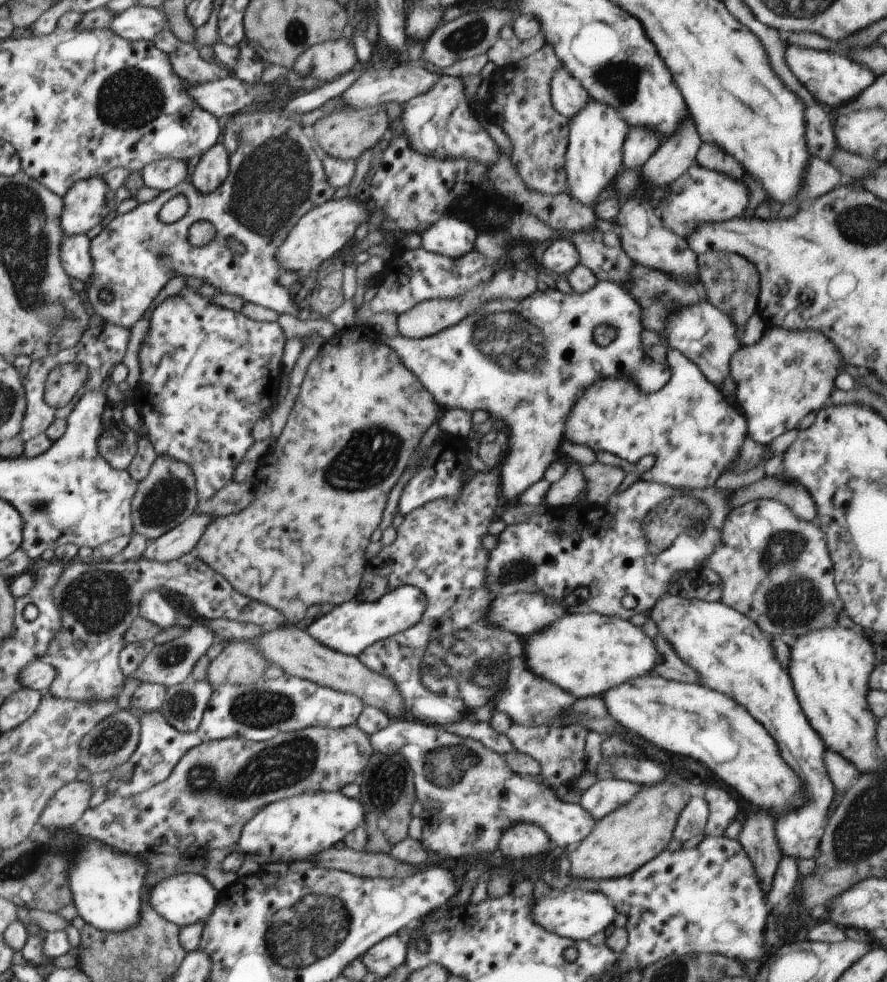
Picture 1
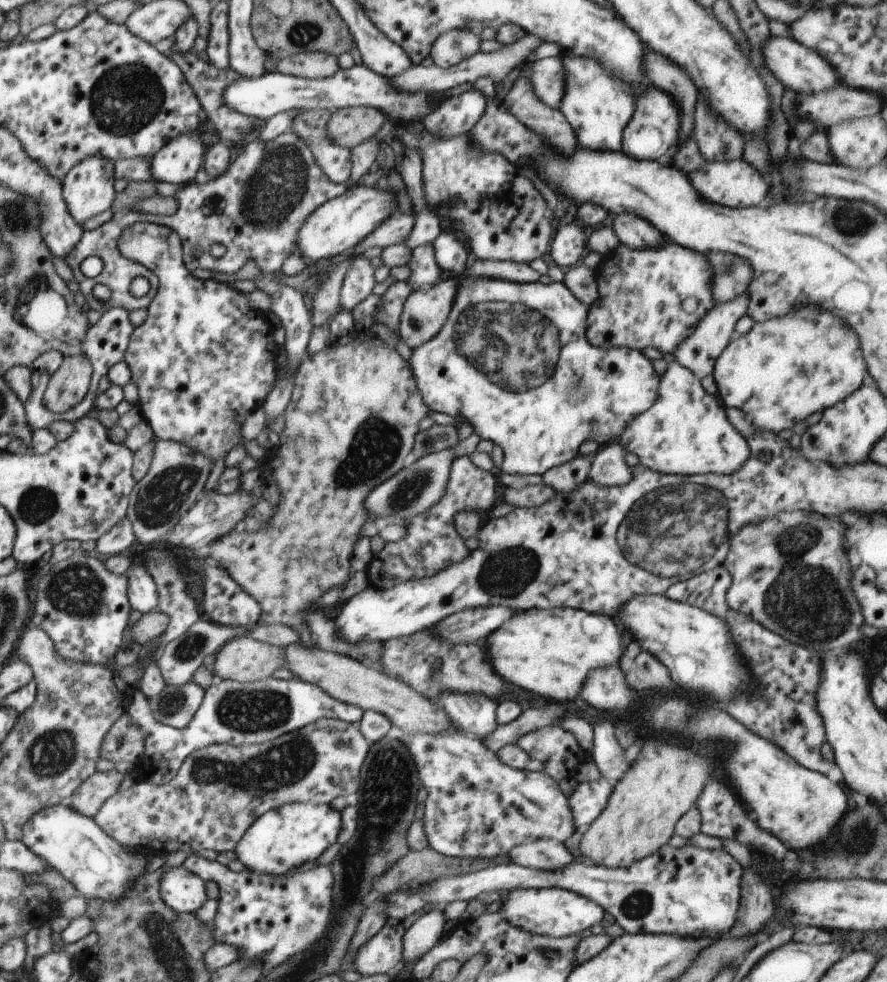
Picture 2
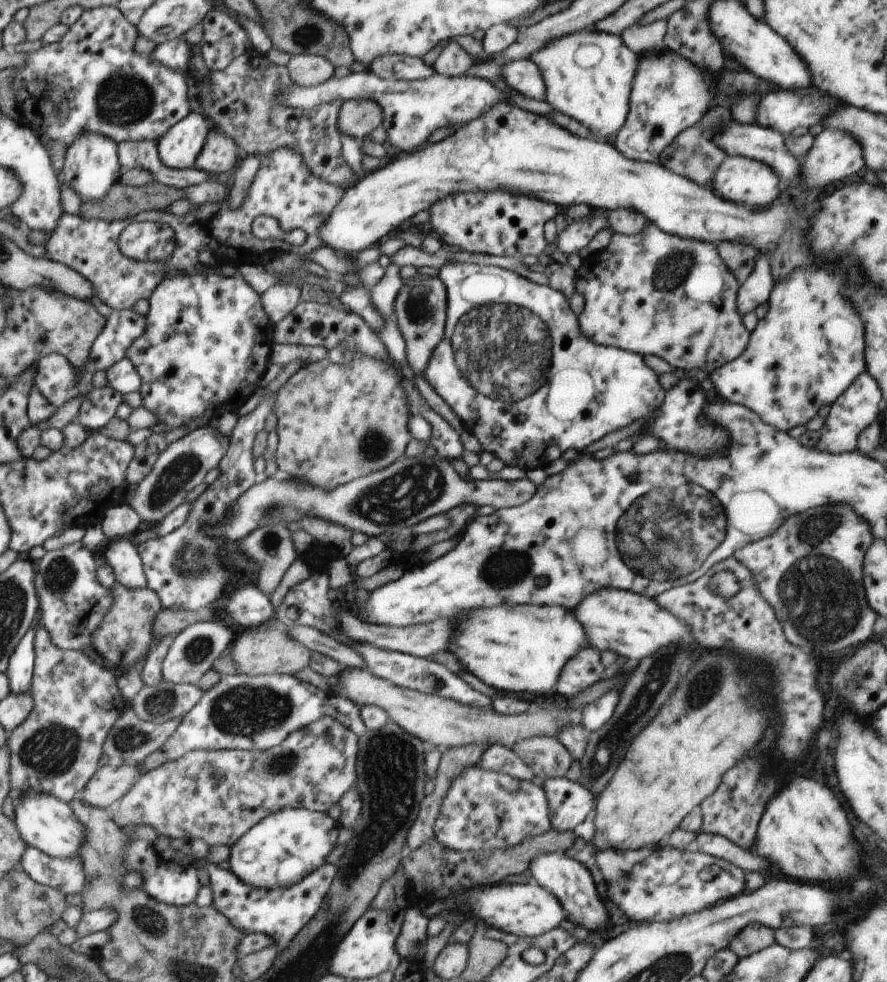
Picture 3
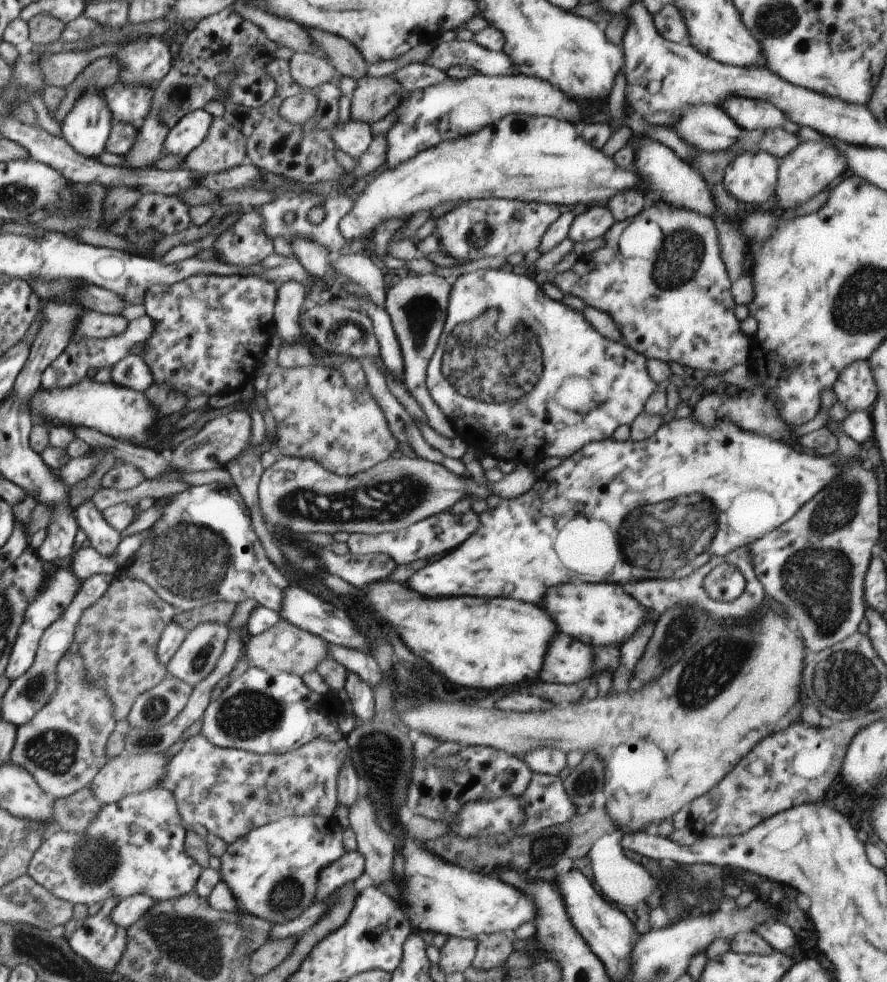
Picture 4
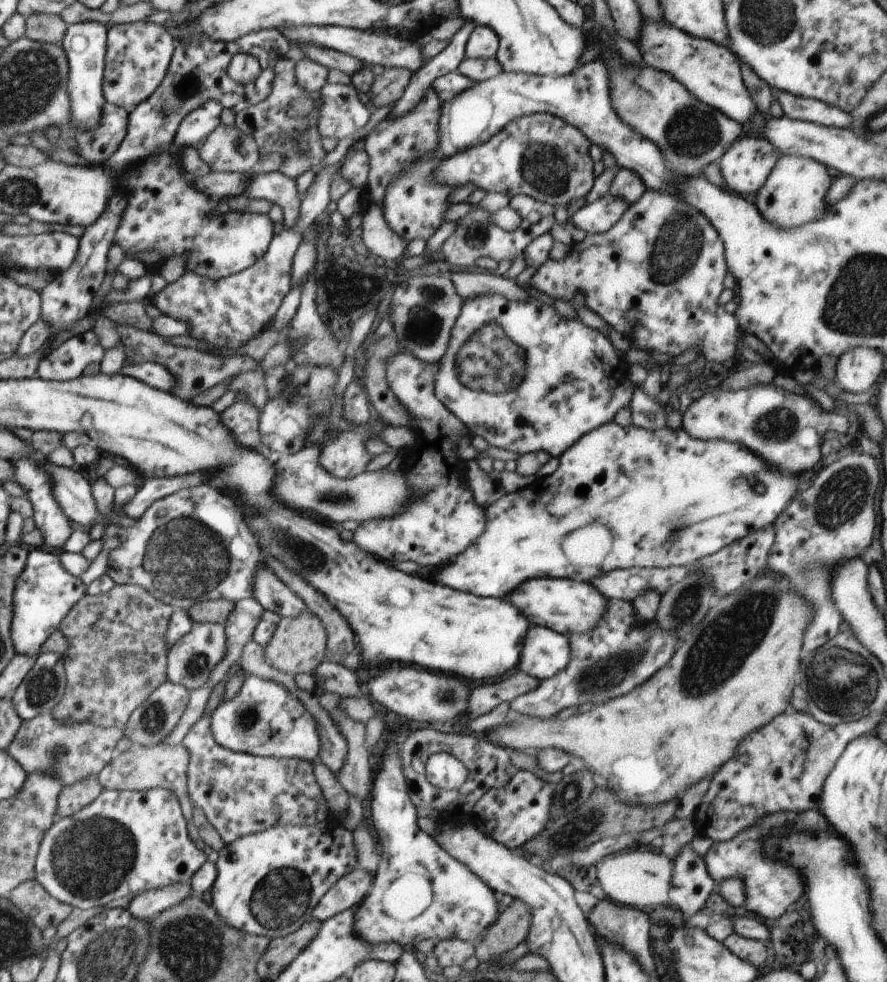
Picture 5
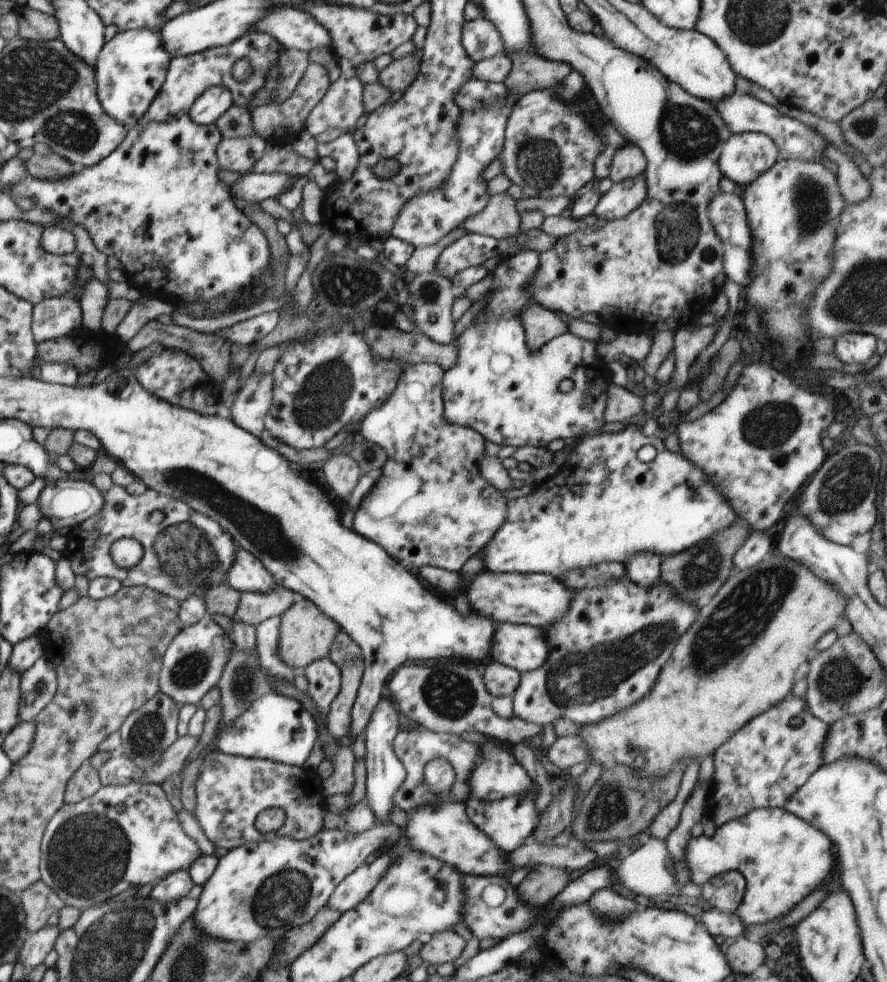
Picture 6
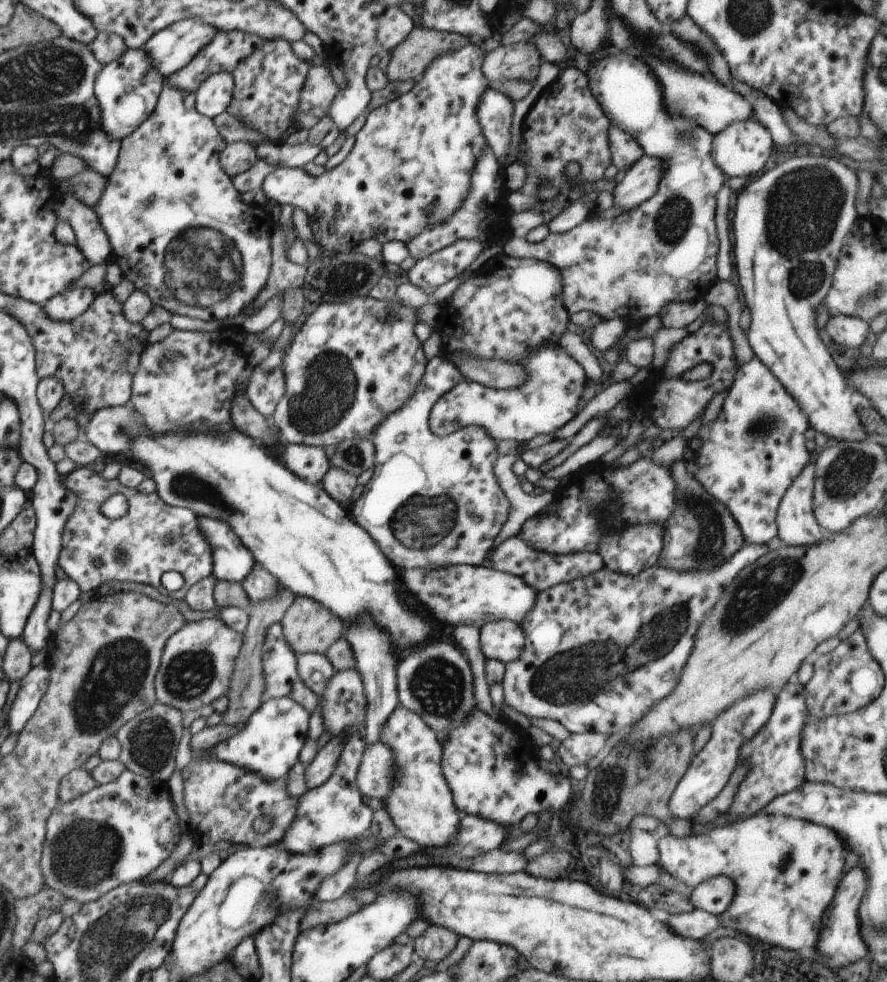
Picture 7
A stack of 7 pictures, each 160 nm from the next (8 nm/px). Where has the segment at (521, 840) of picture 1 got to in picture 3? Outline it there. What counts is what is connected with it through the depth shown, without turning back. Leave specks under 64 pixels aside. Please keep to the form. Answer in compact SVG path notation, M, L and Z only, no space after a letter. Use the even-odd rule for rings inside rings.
M564 852L543 853L537 856L528 868L532 881L554 894L562 900L562 908L566 912L566 918L578 926L584 926L588 930L606 930L608 928L608 910L600 898L596 884L588 869L580 862L569 858Z

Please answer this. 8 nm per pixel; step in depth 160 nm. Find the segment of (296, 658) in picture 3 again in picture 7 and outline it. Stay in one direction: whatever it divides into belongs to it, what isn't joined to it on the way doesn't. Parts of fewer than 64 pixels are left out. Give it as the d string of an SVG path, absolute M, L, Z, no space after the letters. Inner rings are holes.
M299 596L280 622L286 643L296 656L308 653L325 655L332 644L344 636L344 624L312 598Z

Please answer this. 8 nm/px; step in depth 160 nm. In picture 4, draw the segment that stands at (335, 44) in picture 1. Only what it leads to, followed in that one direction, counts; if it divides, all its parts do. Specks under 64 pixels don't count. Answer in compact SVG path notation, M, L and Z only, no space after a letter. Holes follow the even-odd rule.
M294 53L289 60L291 77L302 87L308 90L321 84L332 83L338 76L334 65L318 54Z

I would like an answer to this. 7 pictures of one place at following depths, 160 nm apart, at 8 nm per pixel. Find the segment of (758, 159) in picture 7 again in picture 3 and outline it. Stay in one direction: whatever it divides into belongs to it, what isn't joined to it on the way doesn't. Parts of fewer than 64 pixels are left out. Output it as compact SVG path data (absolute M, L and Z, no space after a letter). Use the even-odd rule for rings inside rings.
M727 155L714 176L714 188L726 200L762 208L778 198L780 178L756 159Z

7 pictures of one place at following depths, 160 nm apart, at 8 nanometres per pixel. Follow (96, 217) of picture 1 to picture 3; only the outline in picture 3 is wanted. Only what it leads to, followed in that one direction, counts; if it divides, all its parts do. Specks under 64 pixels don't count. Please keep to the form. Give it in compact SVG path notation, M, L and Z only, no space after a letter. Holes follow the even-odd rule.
M89 132L77 136L77 139L67 148L65 163L62 167L60 179L64 179L75 193L84 201L101 201L108 196L112 186L117 183L123 172L119 163L117 144L106 135Z

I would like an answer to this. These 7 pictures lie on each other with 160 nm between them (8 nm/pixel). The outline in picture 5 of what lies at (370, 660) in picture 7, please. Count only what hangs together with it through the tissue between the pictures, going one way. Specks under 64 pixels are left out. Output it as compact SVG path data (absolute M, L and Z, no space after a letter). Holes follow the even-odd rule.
M394 741L381 742L377 751L377 760L373 768L373 787L370 794L370 812L372 826L380 840L382 860L375 872L375 879L369 893L360 902L355 912L353 933L373 945L396 943L401 947L415 945L421 940L432 938L436 941L444 939L460 939L476 944L478 935L484 928L489 928L498 918L498 904L494 892L474 876L464 864L456 862L440 848L432 836L416 826L418 818L416 807L412 804L407 791L407 782L400 763L400 752Z

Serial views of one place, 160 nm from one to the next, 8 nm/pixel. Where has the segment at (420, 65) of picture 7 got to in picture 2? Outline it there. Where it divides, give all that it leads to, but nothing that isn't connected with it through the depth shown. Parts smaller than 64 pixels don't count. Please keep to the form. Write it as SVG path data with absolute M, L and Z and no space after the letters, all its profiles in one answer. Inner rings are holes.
M342 107L332 112L327 131L333 143L352 150L382 128L385 114L374 107Z

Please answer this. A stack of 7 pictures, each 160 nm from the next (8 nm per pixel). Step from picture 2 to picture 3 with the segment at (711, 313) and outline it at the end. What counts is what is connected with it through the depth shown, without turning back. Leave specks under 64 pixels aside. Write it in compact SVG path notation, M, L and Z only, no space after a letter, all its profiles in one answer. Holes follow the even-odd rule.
M764 254L758 256L756 266L753 266L745 282L739 285L737 292L737 309L742 318L748 312L756 310L758 306L767 302L774 282L770 270L770 258Z

